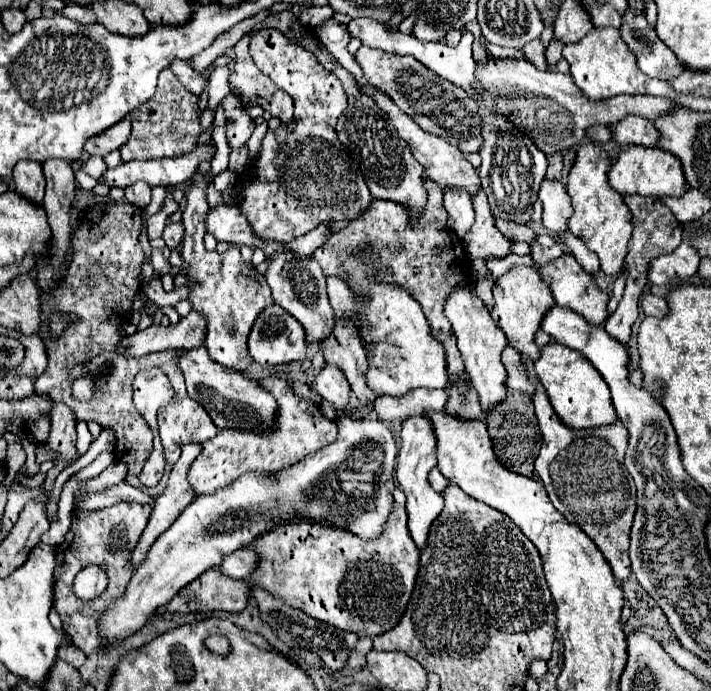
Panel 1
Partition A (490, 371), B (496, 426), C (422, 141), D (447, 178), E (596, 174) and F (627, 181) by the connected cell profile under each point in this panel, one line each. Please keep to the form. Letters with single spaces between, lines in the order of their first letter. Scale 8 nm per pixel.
A
B
C D
E
F

